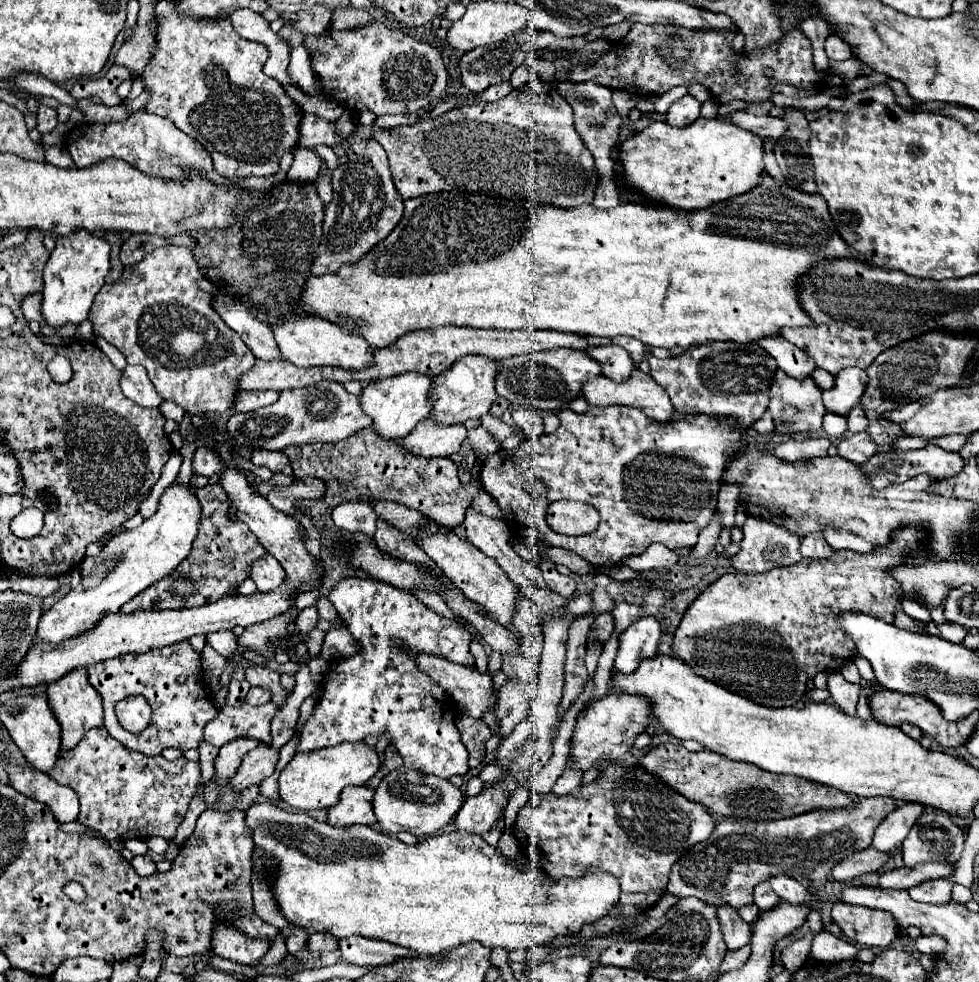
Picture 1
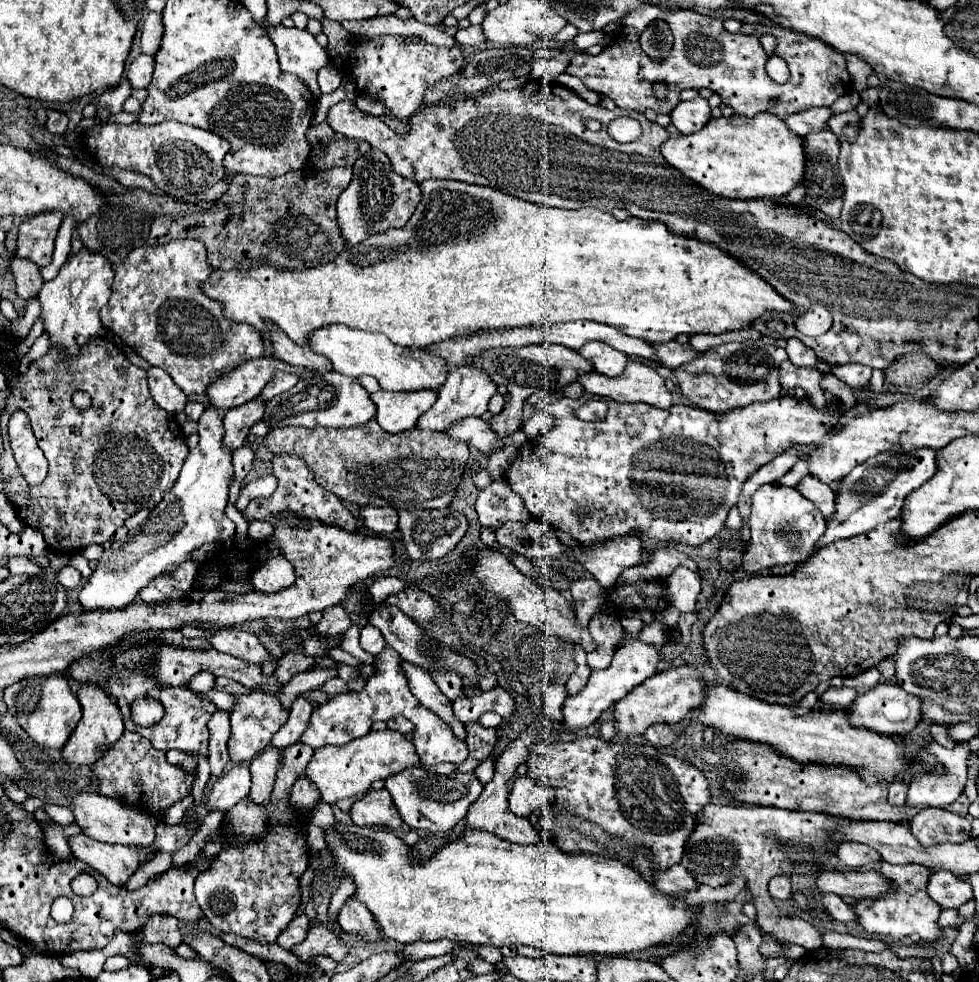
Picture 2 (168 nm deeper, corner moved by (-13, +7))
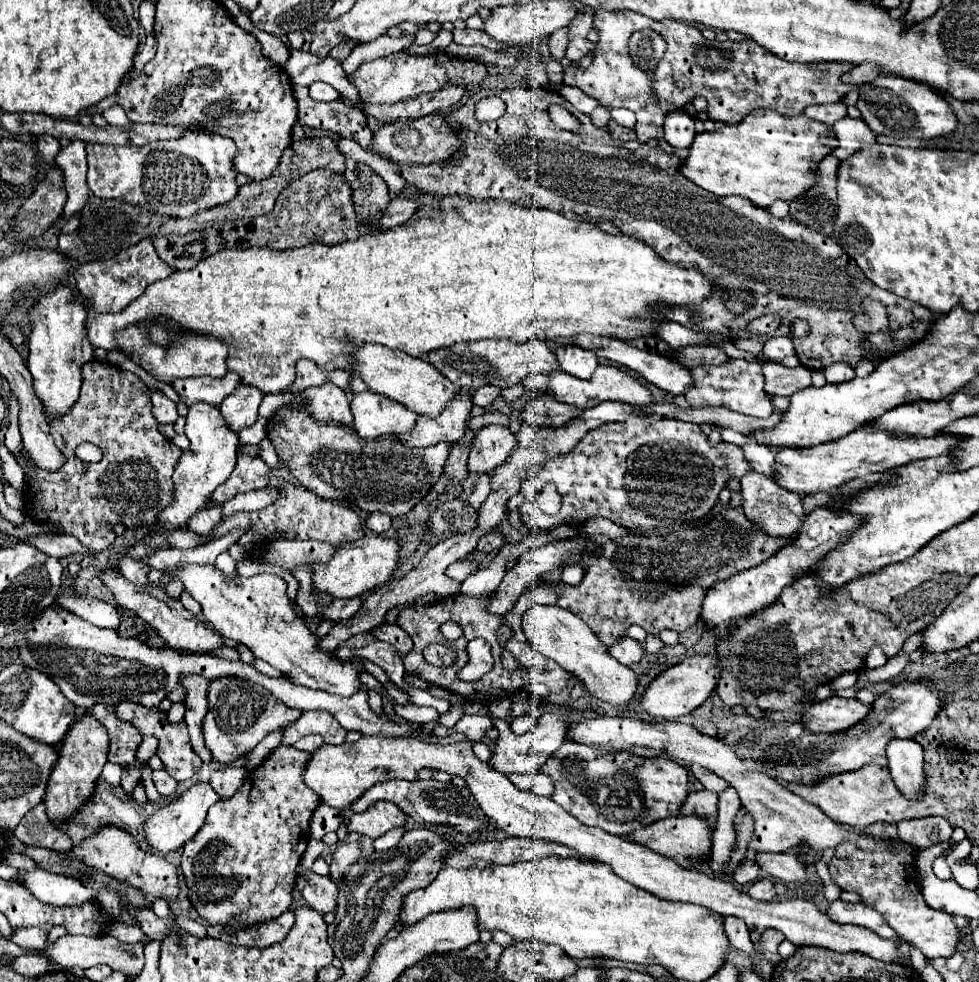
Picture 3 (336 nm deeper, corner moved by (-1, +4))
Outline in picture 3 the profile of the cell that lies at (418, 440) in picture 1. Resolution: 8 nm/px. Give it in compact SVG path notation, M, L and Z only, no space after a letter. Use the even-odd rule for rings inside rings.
M487 425L477 431L473 437L473 449L469 455L471 473L489 473L495 467L501 467L513 449L517 447L515 433L505 425Z

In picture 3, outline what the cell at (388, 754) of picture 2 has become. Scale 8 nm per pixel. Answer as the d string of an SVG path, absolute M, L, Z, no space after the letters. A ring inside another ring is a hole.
M464 715L455 725L457 733L462 733L468 741L453 743L453 745L435 745L419 739L389 739L389 737L361 737L357 743L341 743L341 745L323 745L317 749L303 773L303 781L311 787L321 801L335 809L345 809L353 801L357 801L369 787L381 781L391 779L407 779L415 781L421 769L437 769L445 771L453 777L463 777L467 787L471 789L475 801L481 805L485 815L497 823L503 831L513 837L537 837L545 841L555 841L575 849L581 855L593 857L613 867L613 871L625 881L661 897L667 901L683 901L707 907L719 915L735 915L741 917L751 933L751 941L755 949L773 965L782 961L778 953L770 953L759 946L763 931L777 929L781 931L793 945L819 945L837 953L859 951L877 961L911 965L909 957L899 951L899 941L881 939L873 931L857 925L833 923L827 913L823 913L815 903L803 899L787 899L787 901L757 901L747 893L739 891L733 883L699 873L695 869L681 867L671 859L663 859L661 855L649 851L647 847L633 845L617 835L605 833L599 827L587 827L579 823L573 815L569 815L561 805L557 805L551 797L539 797L527 791L517 789L505 775L493 771L487 763L475 757L473 742L481 741L487 729L493 727L488 716Z

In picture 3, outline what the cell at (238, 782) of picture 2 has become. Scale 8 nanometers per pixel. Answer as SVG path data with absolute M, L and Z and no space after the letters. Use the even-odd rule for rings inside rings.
M195 783L195 785L191 785L175 801L171 801L169 805L163 805L151 819L147 819L147 823L145 823L145 839L147 839L147 845L151 849L155 849L155 851L161 851L161 853L177 851L189 839L193 839L193 835L203 827L207 809L213 803L217 803L217 801L219 801L219 795L211 789L209 783Z

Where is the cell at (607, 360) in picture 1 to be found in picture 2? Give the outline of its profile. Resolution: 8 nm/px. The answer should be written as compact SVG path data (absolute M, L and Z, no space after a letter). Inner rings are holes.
M589 342L579 350L581 356L585 356L595 372L607 374L607 376L621 376L621 372L625 370L625 364L631 362L629 356L625 356L623 352L617 352L615 348L609 348L609 344L601 344L601 342Z

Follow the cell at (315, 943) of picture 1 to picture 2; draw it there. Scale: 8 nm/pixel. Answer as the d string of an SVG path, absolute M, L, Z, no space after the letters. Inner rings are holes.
M341 882L341 886L339 886L339 888L335 890L335 894L331 896L331 904L329 904L327 916L329 916L329 926L331 926L333 932L335 932L335 928L339 926L339 910L341 910L341 906L351 898L349 894L353 894L351 882Z

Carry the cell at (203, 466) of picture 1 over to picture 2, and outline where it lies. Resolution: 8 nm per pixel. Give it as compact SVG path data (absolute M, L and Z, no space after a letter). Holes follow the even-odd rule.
M255 398L251 402L227 412L227 416L223 420L225 422L225 434L223 434L225 448L235 452L237 448L241 448L245 444L249 428L261 420L263 408L265 408L265 404L259 398Z

